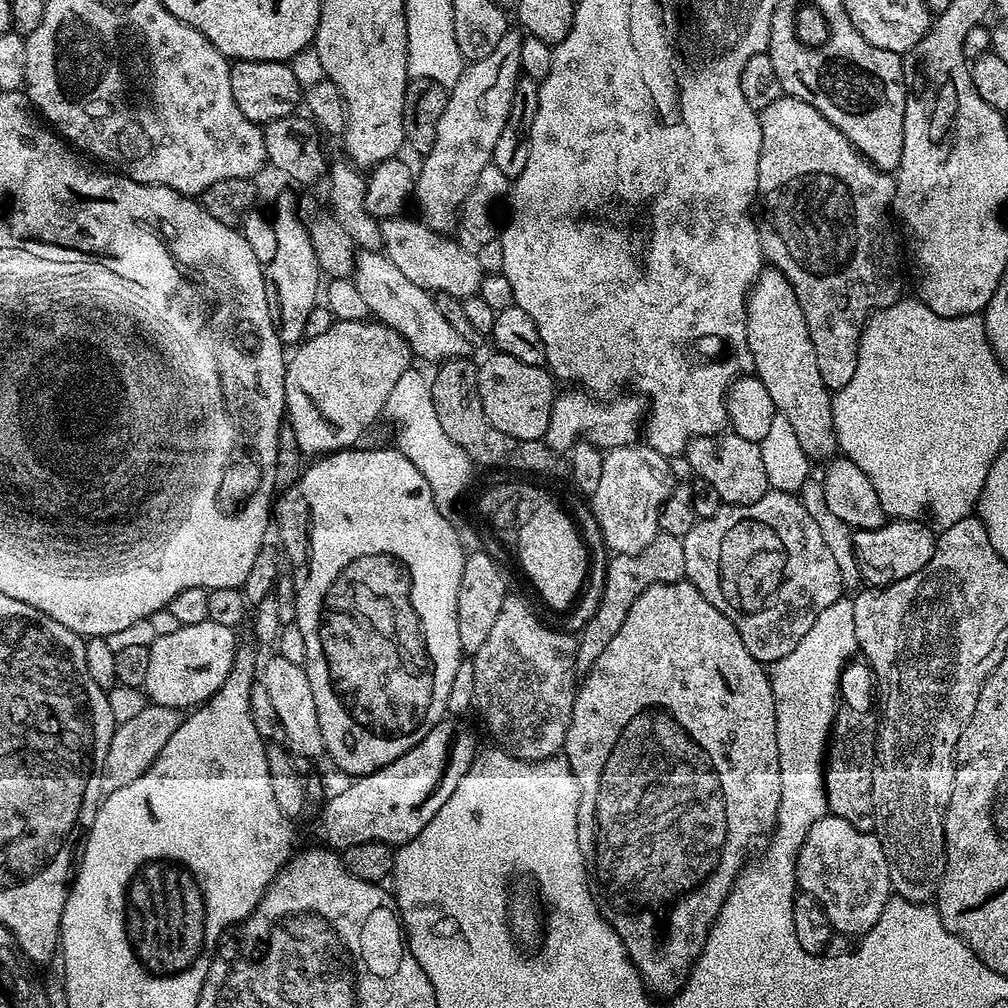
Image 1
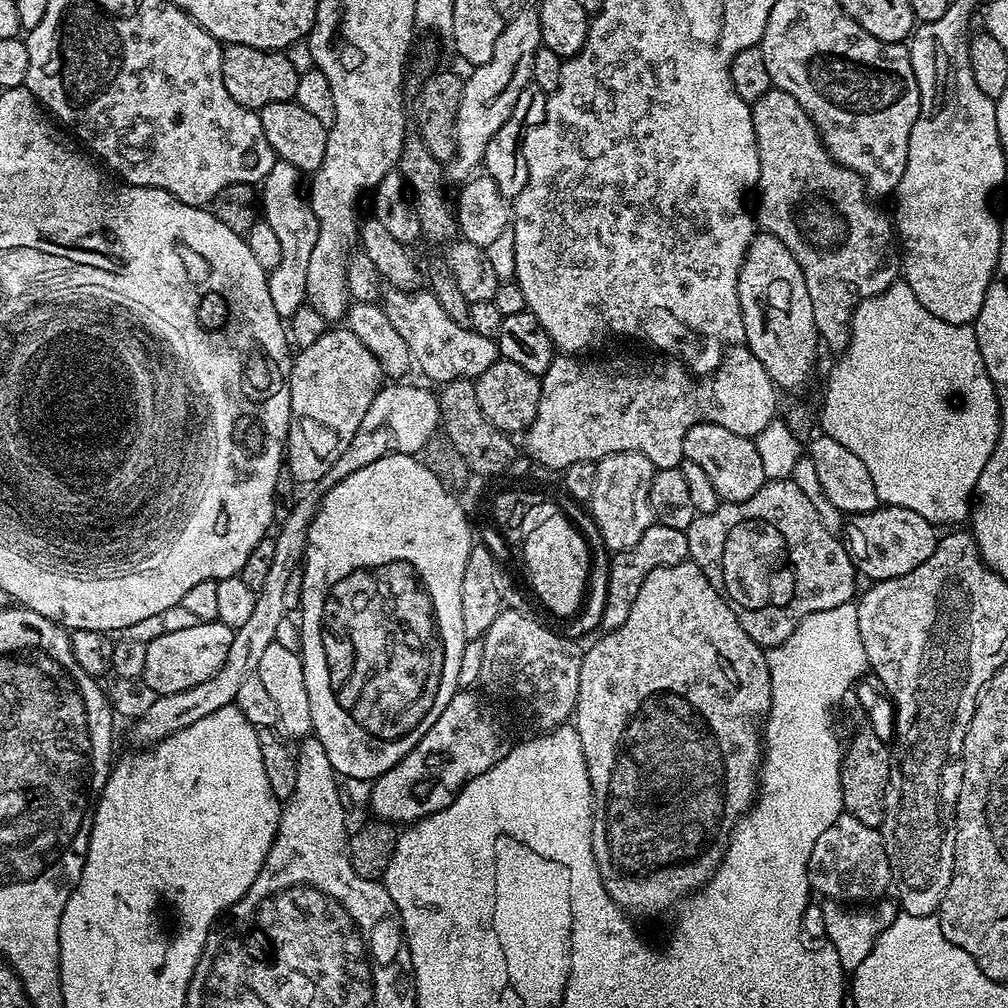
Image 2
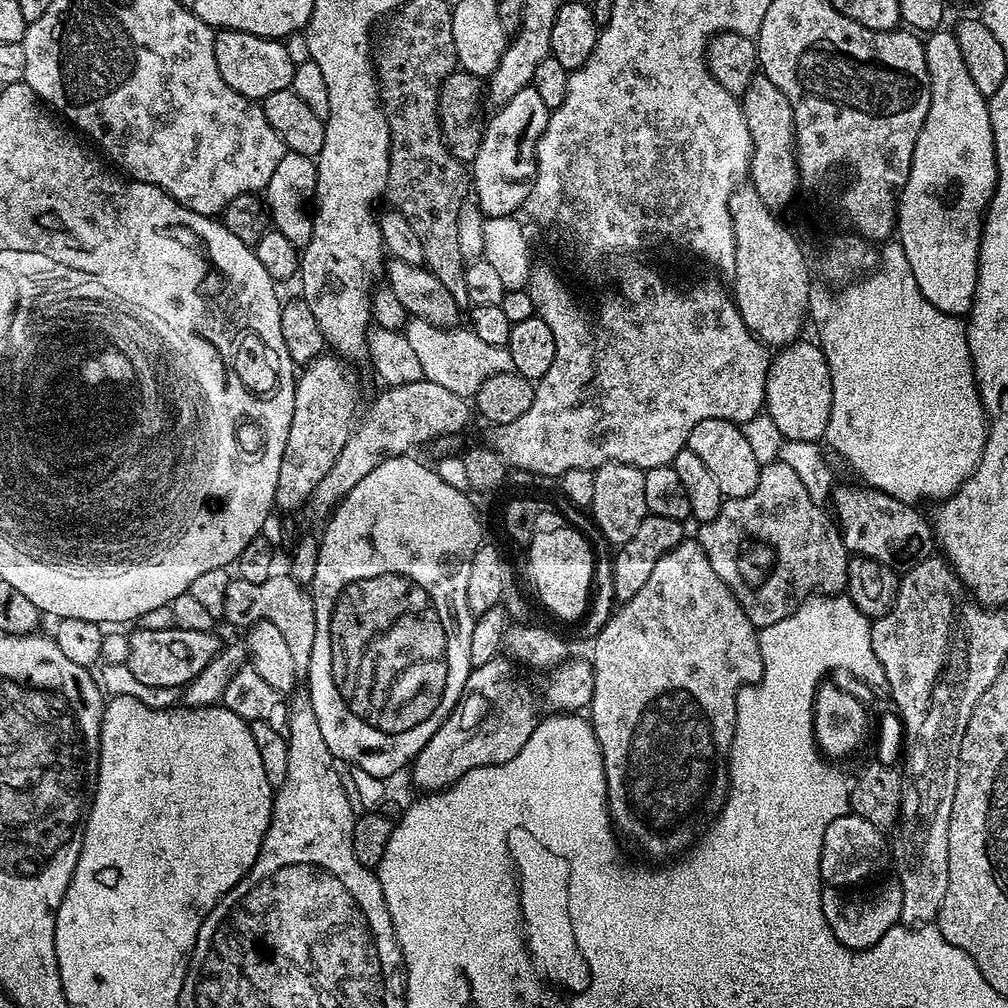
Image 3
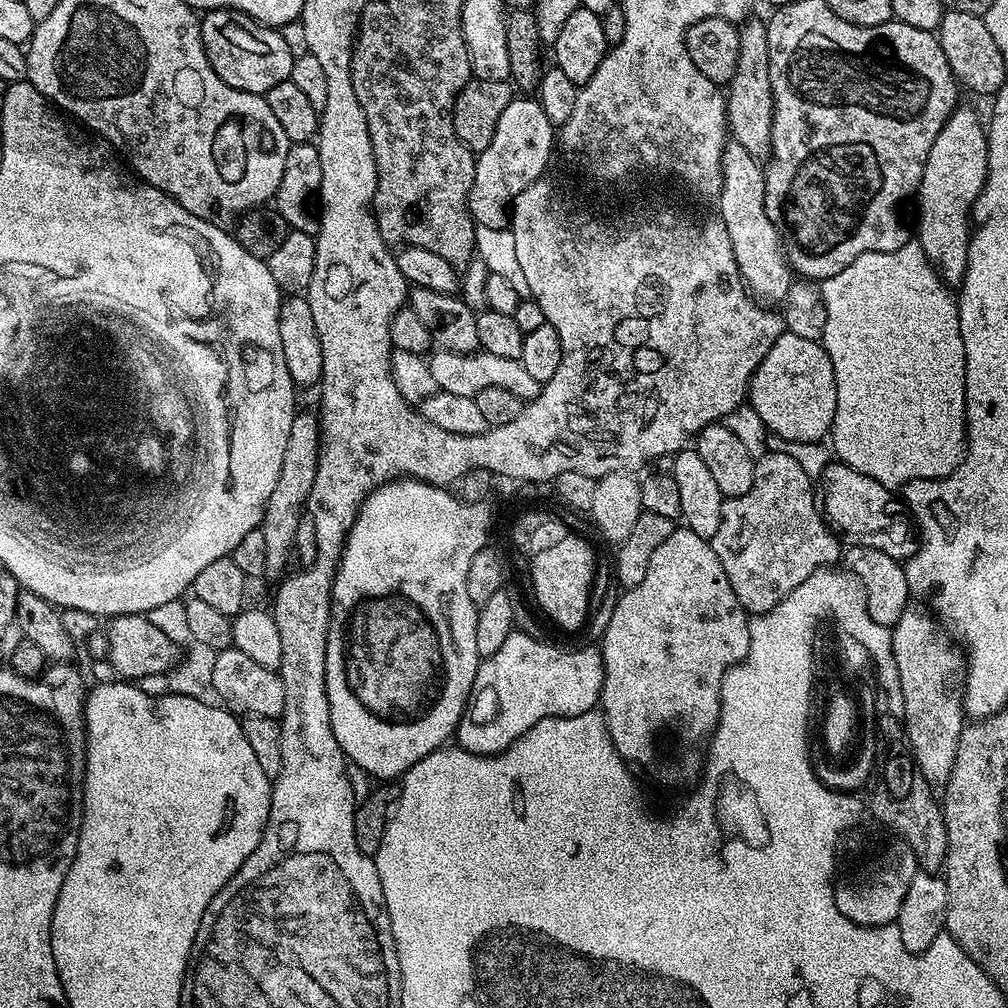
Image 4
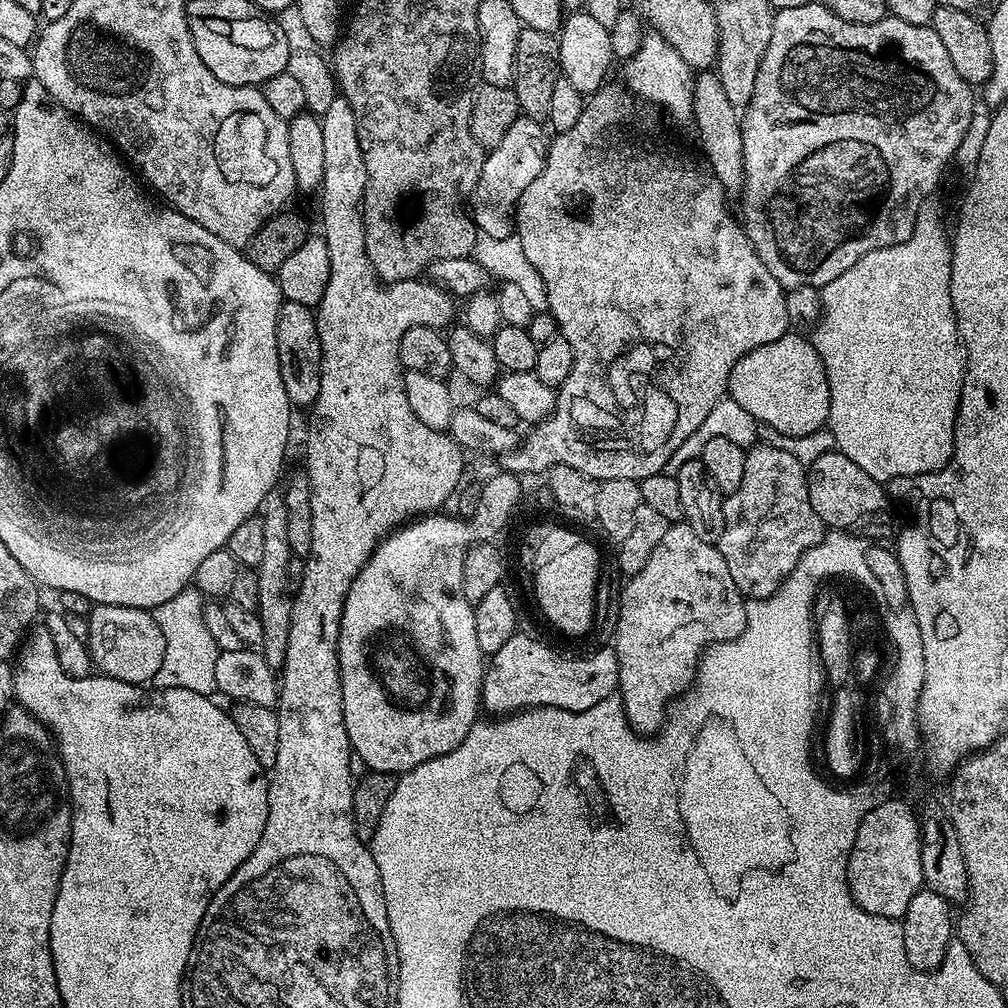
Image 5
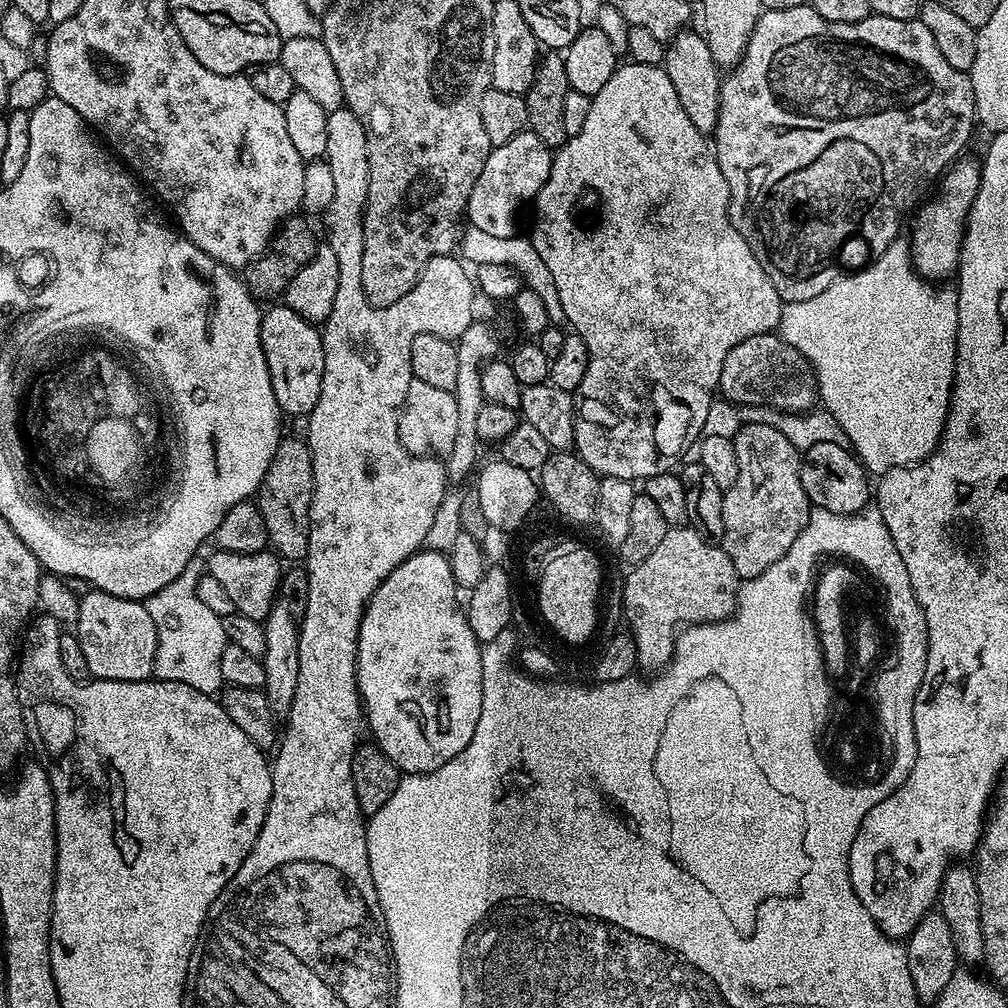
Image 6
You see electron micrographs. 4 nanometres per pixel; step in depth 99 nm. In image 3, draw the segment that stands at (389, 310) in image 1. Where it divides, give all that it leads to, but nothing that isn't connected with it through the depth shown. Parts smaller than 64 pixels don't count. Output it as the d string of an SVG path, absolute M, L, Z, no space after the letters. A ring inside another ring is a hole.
M412 318L402 331L422 365L424 379L438 382L438 386L453 394L465 398L475 397L478 386L482 386L486 378L494 378L494 374L506 374L514 369L514 358L510 358L508 347L490 346L482 342L482 338L478 338L471 327L439 328L425 320Z

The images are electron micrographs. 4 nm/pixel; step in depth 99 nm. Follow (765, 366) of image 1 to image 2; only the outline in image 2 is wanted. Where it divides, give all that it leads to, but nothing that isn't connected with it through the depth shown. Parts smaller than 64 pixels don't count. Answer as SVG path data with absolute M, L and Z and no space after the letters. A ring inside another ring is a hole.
M763 230L753 235L738 274L738 302L744 323L744 344L766 366L766 374L770 374L777 389L802 387L812 376L816 347L819 349L822 341L816 334L802 266L798 266L794 254L786 250L778 237Z

